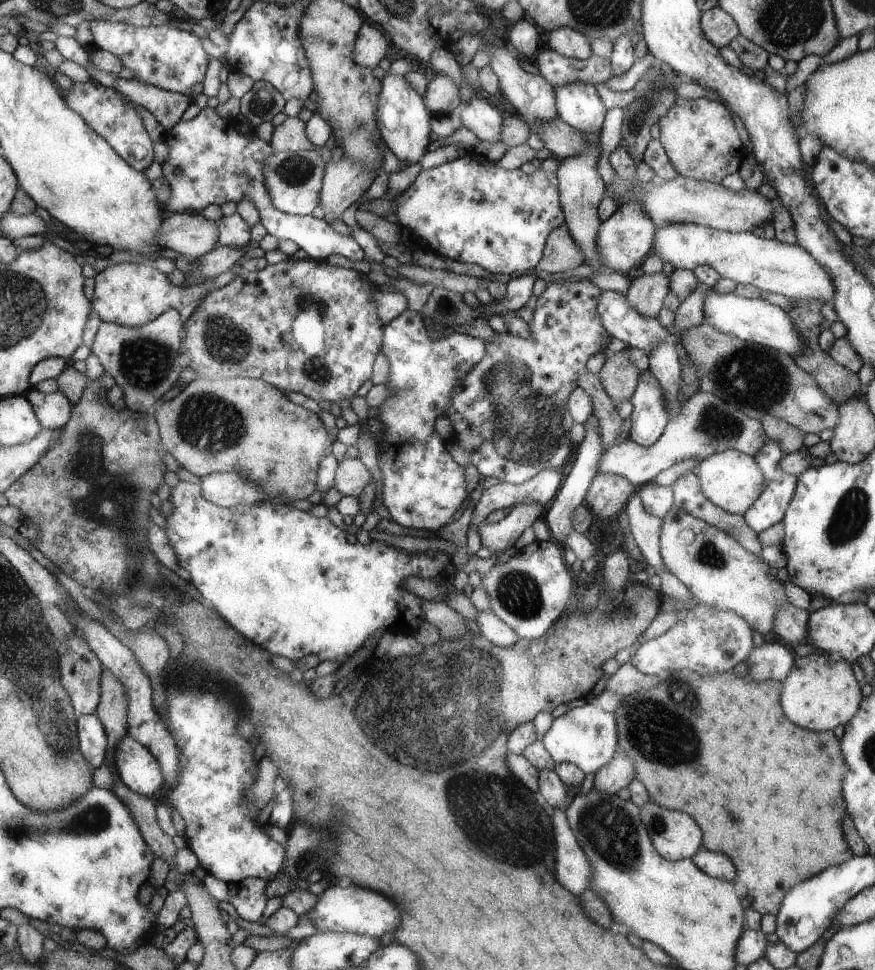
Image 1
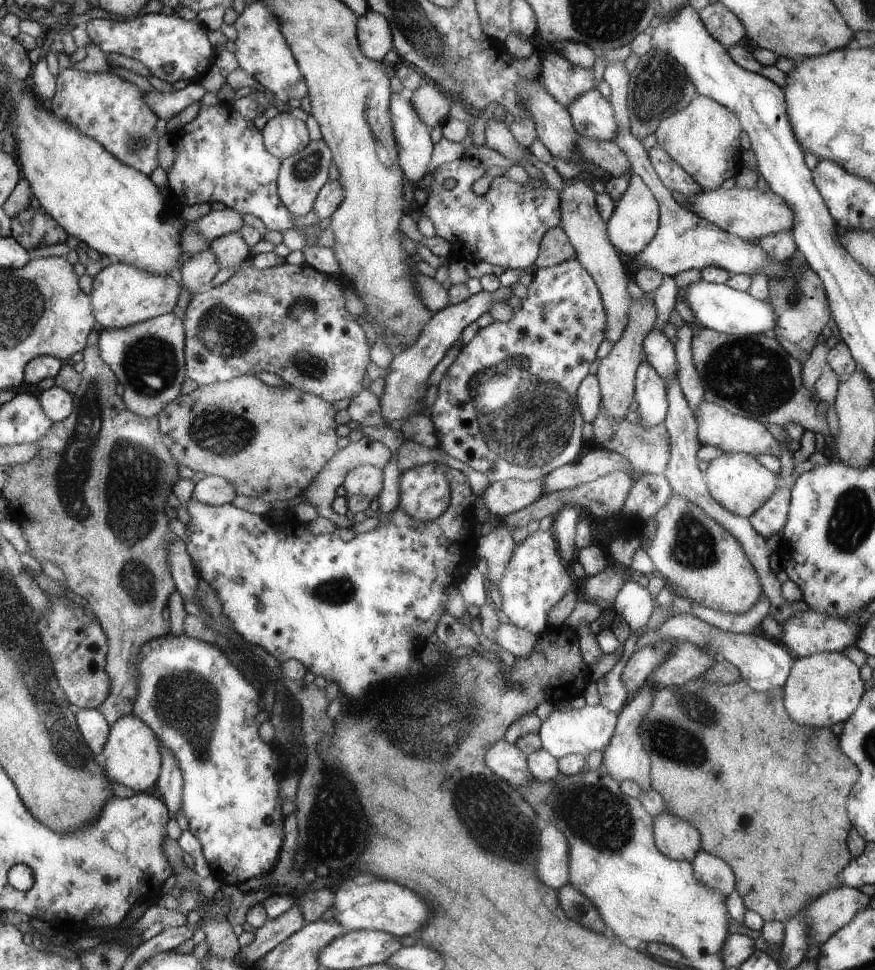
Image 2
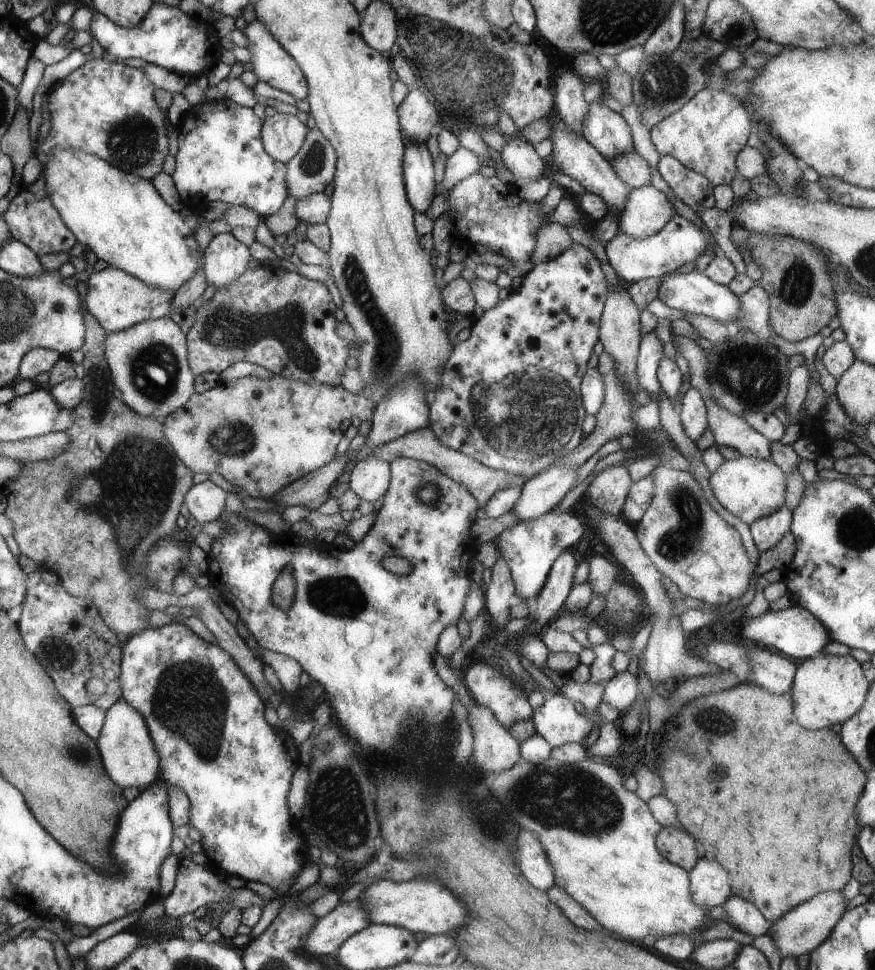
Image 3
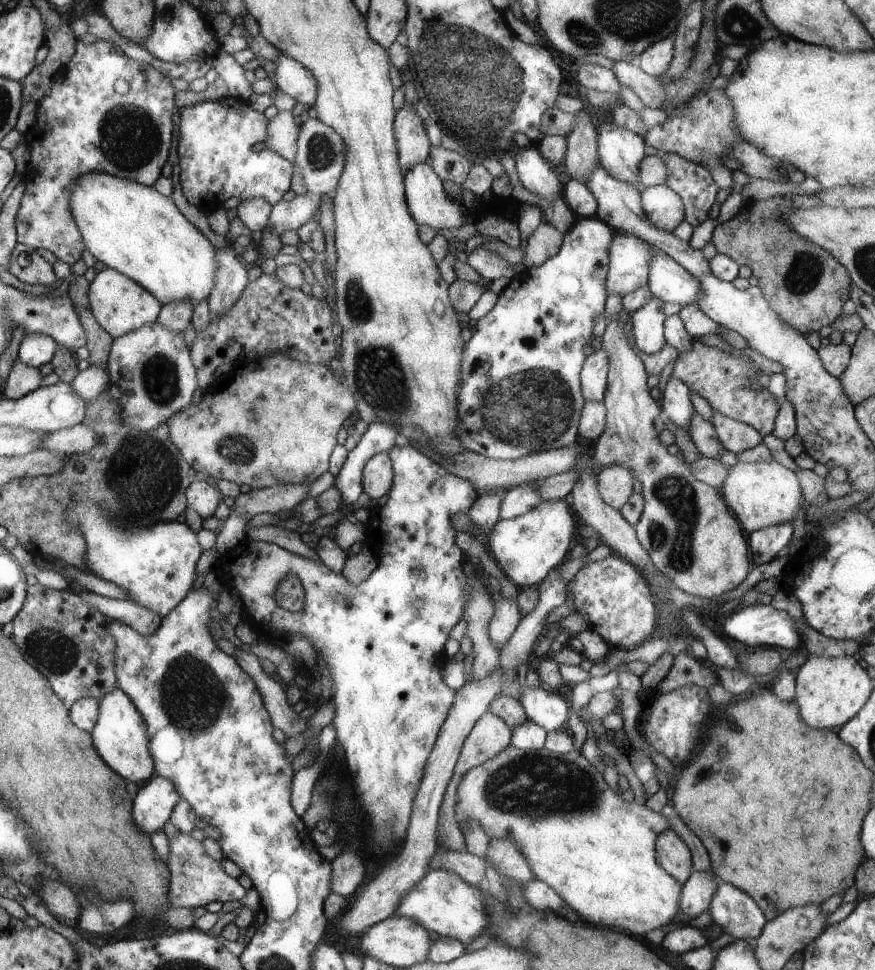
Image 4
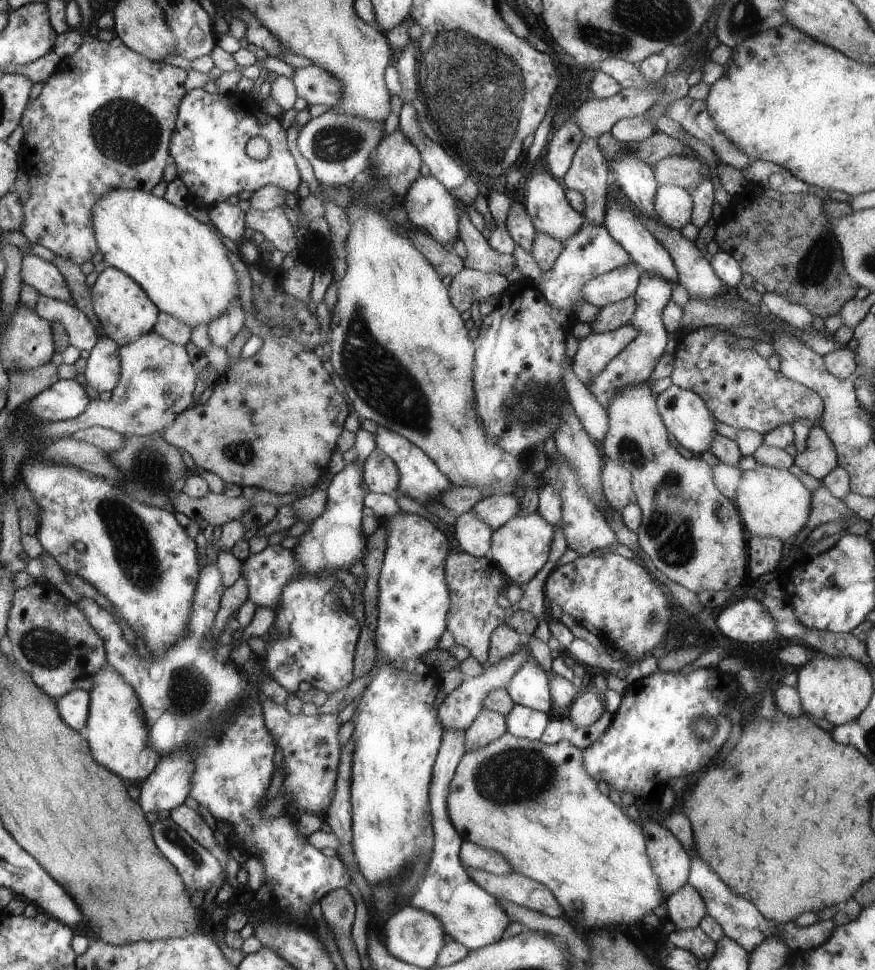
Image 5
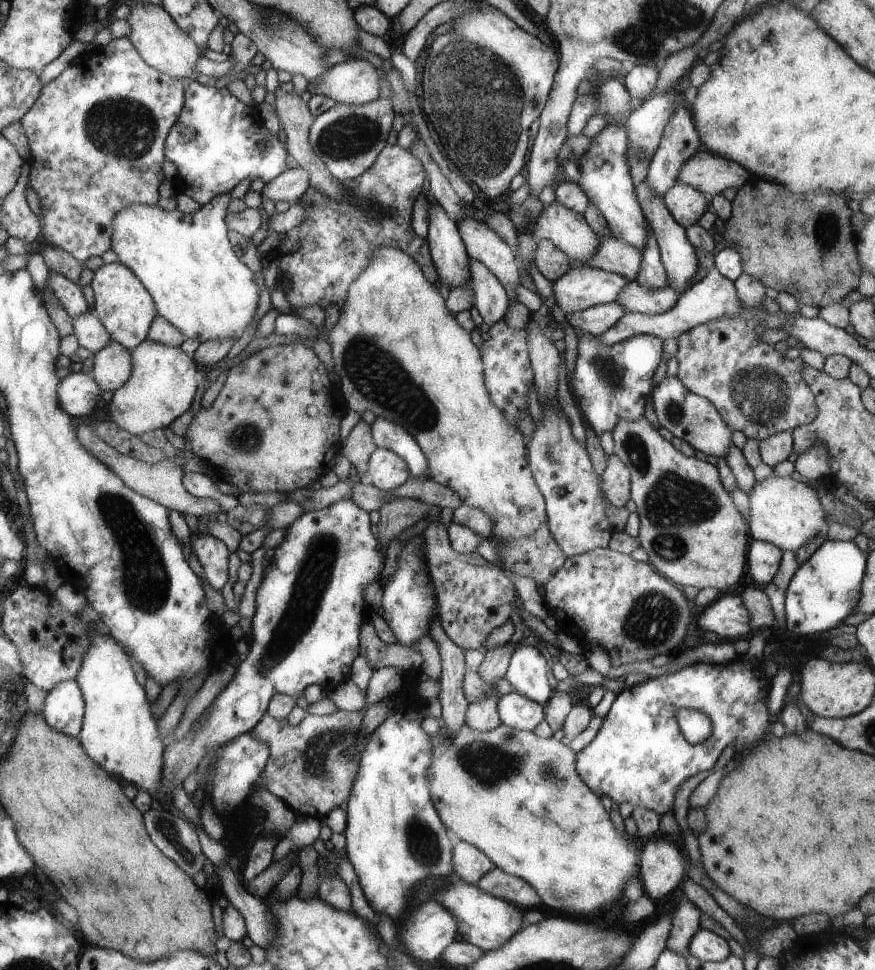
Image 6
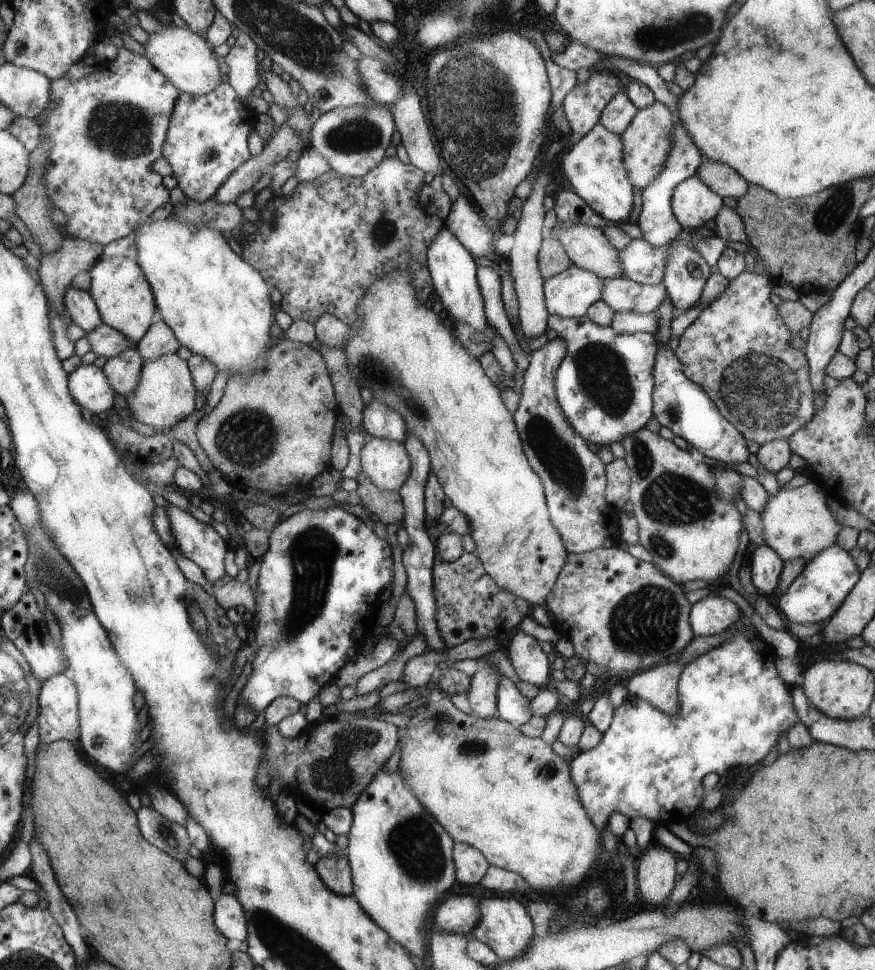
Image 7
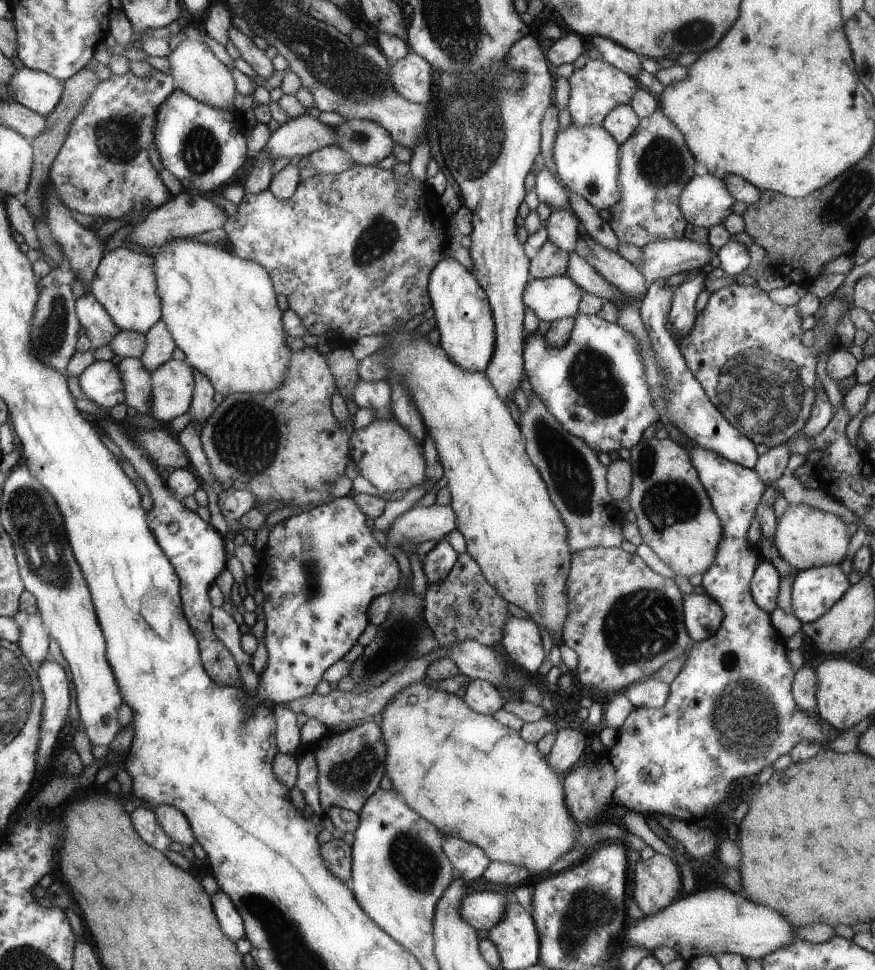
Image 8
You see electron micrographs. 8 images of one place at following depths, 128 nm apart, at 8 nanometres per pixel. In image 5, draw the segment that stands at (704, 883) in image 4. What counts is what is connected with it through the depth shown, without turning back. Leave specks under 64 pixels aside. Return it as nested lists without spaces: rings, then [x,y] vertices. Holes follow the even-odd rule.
[[[680,888],[665,902],[668,920],[674,926],[673,932],[692,930],[699,926],[702,918],[706,916],[707,905],[702,893],[697,888]]]

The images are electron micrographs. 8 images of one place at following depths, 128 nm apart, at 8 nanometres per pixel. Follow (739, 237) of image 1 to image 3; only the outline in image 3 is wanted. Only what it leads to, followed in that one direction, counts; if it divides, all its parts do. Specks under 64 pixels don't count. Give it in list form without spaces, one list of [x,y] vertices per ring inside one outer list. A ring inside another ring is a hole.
[[[676,213],[675,218],[655,235],[635,238],[619,232],[614,239],[604,244],[602,251],[606,252],[619,280],[629,286],[642,279],[658,278],[668,272],[689,268],[700,256],[716,252],[716,244],[702,228]]]

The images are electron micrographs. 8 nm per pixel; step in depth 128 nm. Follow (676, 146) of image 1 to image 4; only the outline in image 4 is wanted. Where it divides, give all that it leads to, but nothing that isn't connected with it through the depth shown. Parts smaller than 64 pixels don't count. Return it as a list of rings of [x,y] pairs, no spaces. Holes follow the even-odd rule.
[[[723,89],[710,90],[694,100],[690,99],[682,112],[662,117],[643,139],[646,145],[654,147],[660,153],[674,153],[706,167],[719,189],[728,189],[735,181],[732,171],[723,166],[720,160],[726,158],[734,146],[745,142],[740,129],[736,126],[735,105],[724,94]]]

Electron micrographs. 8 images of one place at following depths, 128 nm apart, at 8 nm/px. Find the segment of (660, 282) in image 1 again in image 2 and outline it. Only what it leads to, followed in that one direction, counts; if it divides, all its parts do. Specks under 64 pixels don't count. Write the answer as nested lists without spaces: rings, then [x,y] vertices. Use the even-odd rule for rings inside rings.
[[[644,292],[642,299],[634,298],[631,306],[629,322],[621,340],[614,343],[614,348],[606,358],[600,362],[596,378],[601,390],[602,410],[612,416],[614,420],[624,420],[629,413],[630,404],[634,402],[635,396],[635,377],[638,366],[645,360],[643,352],[644,338],[654,329],[657,318],[657,309],[653,294]]]

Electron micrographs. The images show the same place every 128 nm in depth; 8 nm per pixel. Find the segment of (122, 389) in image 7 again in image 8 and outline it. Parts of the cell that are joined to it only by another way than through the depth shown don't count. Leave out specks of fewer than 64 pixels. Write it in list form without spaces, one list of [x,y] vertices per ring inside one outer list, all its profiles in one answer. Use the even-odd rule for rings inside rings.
[[[124,357],[117,366],[124,384],[125,404],[132,406],[137,414],[150,416],[152,382],[149,372],[140,359],[134,357]]]

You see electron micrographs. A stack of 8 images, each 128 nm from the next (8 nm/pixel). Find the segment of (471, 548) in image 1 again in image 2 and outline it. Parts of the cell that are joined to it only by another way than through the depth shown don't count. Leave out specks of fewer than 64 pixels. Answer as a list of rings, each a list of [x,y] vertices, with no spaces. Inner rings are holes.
[[[546,476],[534,482],[505,480],[490,483],[482,493],[484,506],[490,514],[504,518],[538,500],[546,488]]]

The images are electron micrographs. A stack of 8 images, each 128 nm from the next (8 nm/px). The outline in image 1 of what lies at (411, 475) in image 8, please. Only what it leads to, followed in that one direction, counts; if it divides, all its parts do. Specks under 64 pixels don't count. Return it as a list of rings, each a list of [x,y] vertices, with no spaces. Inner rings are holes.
[[[344,457],[338,461],[334,487],[344,497],[363,497],[370,486],[372,475],[367,466],[357,458]]]

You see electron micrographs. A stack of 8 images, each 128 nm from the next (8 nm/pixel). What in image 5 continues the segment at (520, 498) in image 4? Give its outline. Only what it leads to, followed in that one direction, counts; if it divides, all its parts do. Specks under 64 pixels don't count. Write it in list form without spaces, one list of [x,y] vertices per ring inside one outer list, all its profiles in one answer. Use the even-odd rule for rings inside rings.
[[[508,494],[508,496],[483,498],[476,503],[474,508],[470,508],[470,512],[474,512],[478,518],[484,520],[495,531],[512,517],[516,517],[520,508],[522,508],[520,498]]]

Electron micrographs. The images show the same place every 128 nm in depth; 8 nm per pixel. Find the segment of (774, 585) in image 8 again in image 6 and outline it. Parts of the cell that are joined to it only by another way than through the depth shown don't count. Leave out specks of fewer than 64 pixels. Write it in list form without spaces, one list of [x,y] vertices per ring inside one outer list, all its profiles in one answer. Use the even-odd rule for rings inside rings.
[[[752,541],[748,555],[748,572],[756,584],[770,584],[778,572],[783,551],[775,544]]]

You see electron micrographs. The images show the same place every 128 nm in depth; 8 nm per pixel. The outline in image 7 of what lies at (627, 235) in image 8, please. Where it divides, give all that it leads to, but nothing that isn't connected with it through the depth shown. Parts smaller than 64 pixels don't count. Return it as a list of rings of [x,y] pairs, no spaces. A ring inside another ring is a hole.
[[[654,102],[652,106],[639,110],[638,114],[634,116],[634,120],[630,122],[630,126],[624,130],[623,143],[624,143],[624,168],[628,172],[628,178],[632,182],[637,195],[641,190],[644,190],[652,180],[658,178],[664,160],[672,148],[672,126],[677,121],[677,117],[670,112],[665,104],[661,102]]]

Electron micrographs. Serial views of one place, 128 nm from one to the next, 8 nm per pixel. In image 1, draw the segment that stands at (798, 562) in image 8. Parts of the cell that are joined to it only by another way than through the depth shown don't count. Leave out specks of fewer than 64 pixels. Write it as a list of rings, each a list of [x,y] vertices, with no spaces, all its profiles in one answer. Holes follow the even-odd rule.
[[[735,449],[715,453],[701,461],[697,478],[702,494],[711,504],[728,513],[742,516],[754,506],[767,486],[764,472],[755,458]]]

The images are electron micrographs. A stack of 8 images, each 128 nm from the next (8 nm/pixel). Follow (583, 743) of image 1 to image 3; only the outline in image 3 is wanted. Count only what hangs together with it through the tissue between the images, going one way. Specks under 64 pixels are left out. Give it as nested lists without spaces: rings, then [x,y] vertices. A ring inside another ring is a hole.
[[[546,696],[539,708],[532,714],[537,734],[540,734],[552,748],[568,743],[580,743],[594,728],[595,718],[581,716],[568,697]]]

